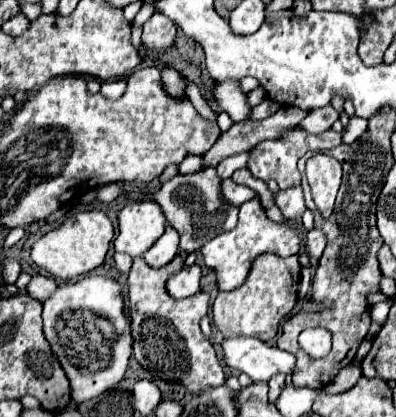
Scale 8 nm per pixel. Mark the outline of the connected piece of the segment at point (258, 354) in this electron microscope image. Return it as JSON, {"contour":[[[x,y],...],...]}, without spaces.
{"contour":[[[235,337],[221,341],[225,363],[247,373],[253,381],[269,381],[273,375],[293,375],[295,355],[253,337]]]}

